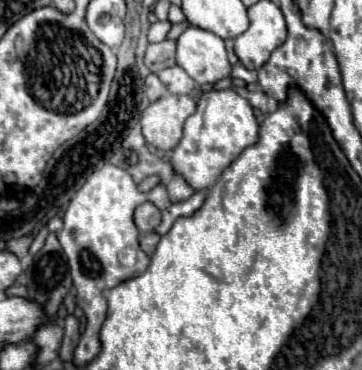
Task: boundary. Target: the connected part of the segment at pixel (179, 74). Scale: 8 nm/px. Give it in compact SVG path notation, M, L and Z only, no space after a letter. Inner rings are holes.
M179 65L163 69L159 73L159 79L163 81L163 85L167 87L169 93L179 93L179 95L185 93L185 95L189 95L193 91L193 87L195 87L195 81Z

